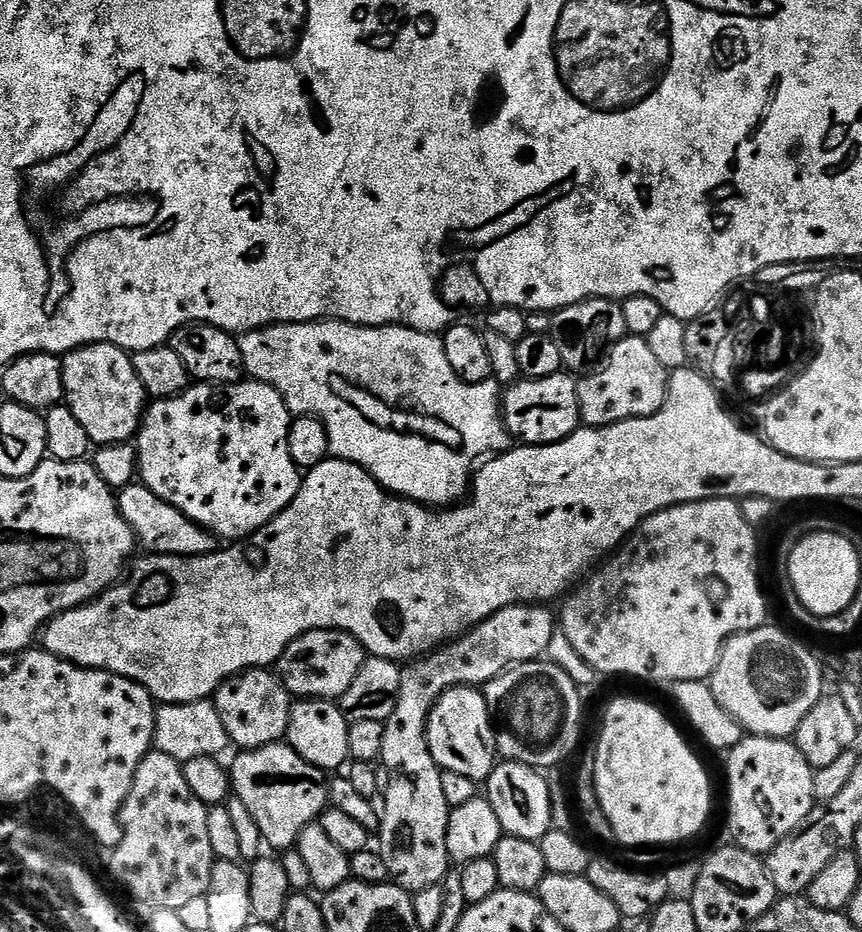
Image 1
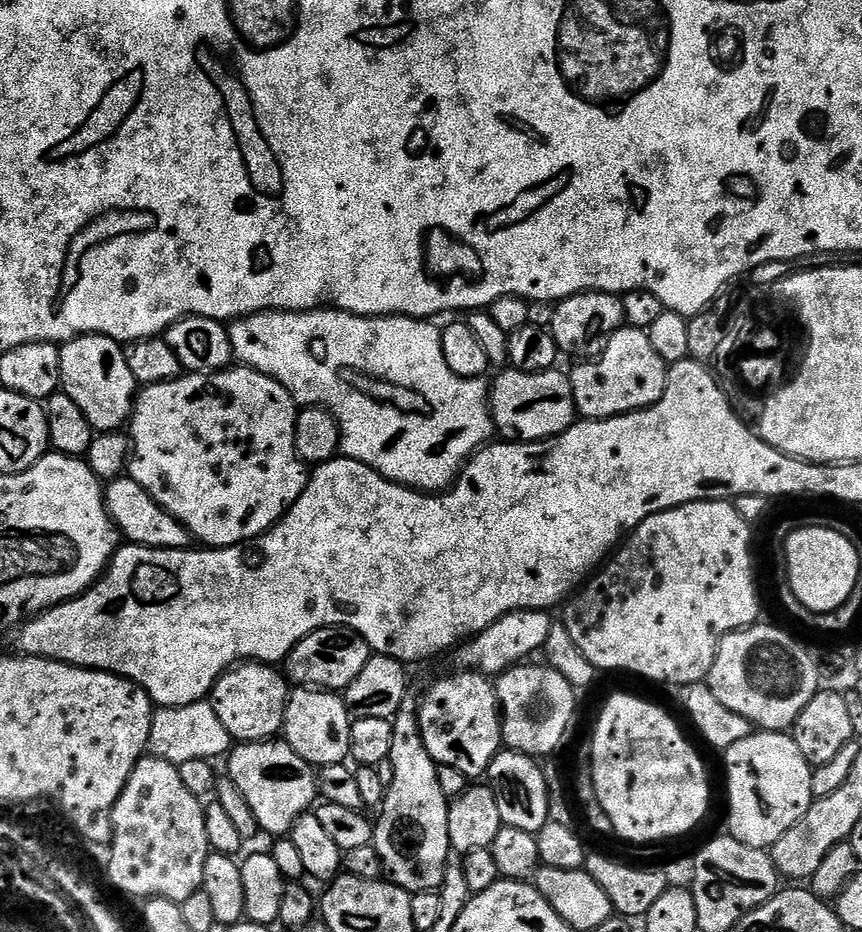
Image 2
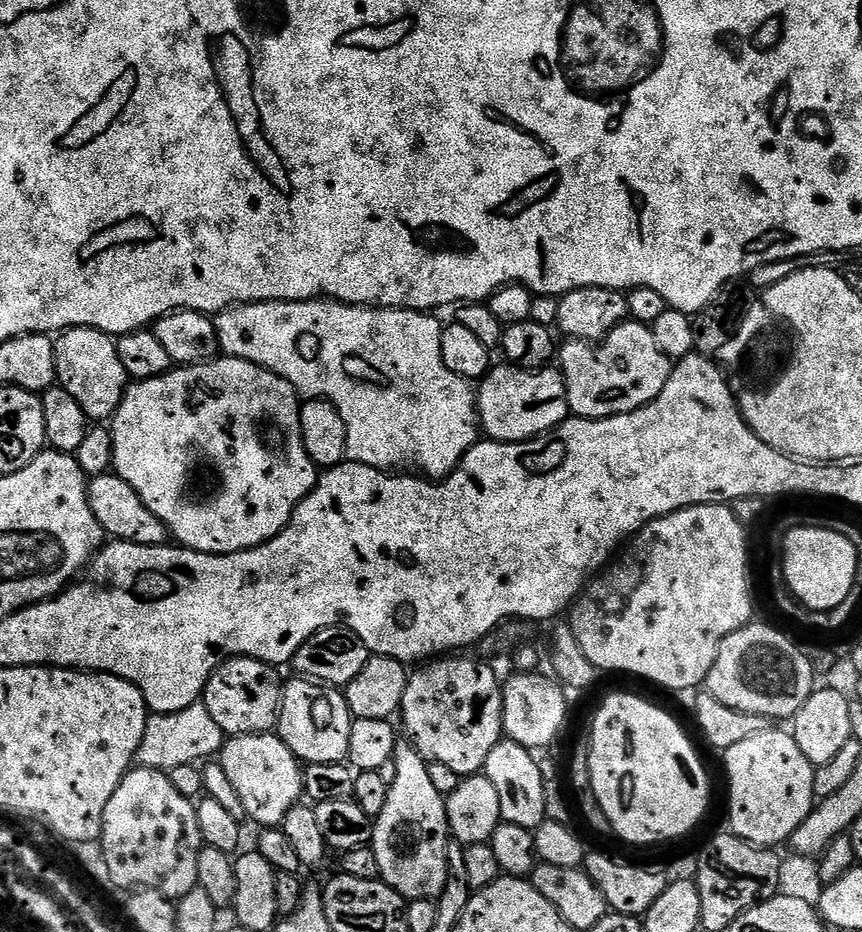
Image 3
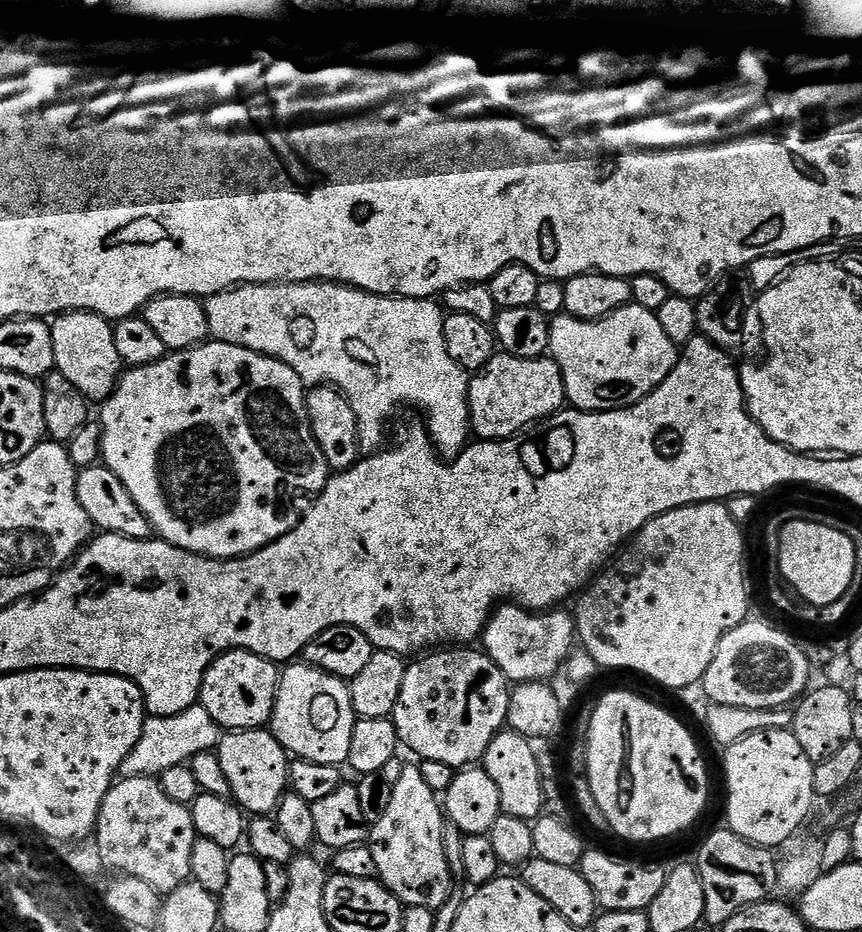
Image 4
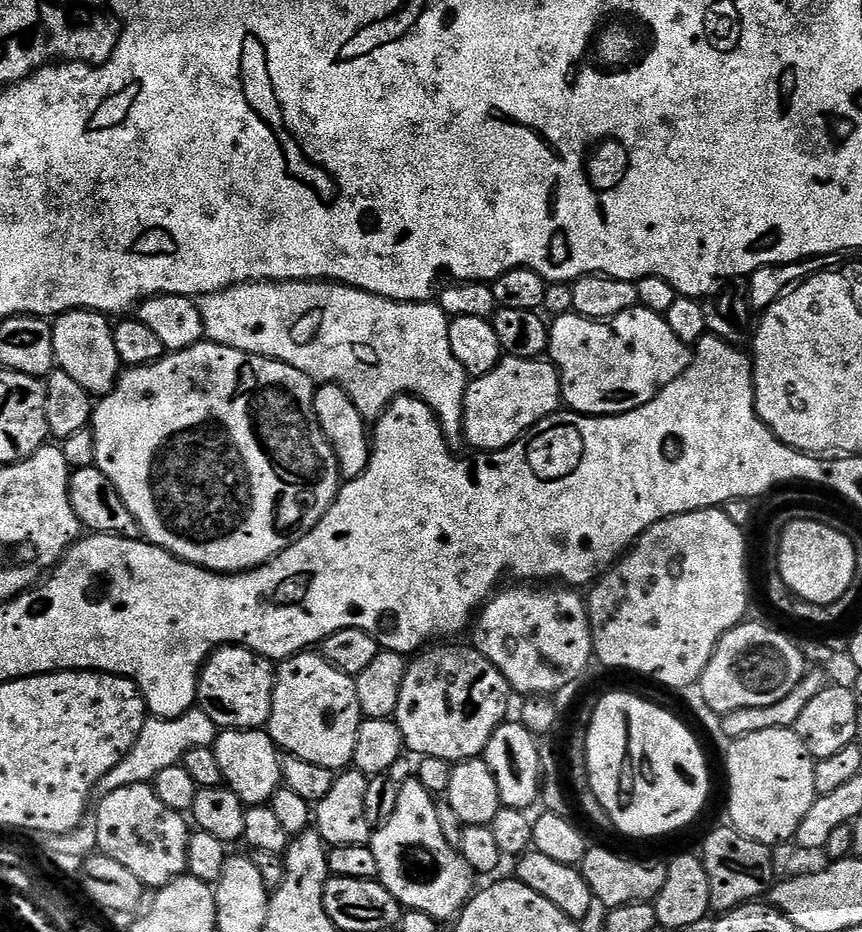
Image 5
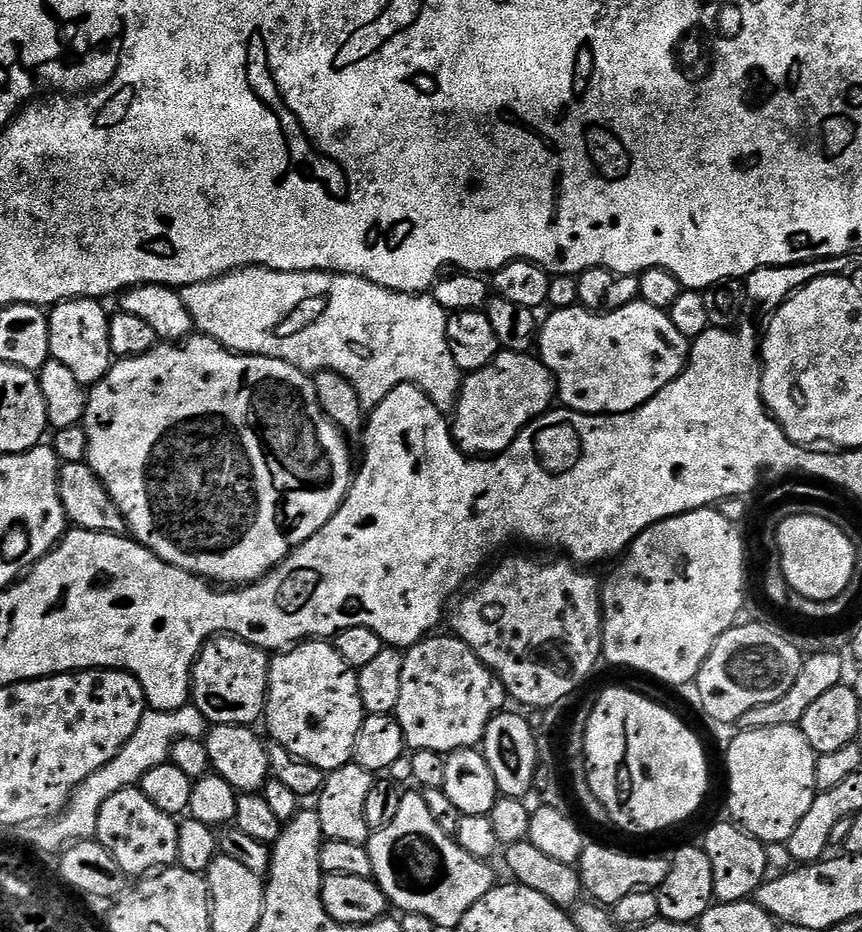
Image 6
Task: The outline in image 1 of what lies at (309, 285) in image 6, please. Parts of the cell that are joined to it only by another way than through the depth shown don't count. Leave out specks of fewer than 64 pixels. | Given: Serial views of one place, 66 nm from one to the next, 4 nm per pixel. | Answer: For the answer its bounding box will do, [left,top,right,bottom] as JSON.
[239,320,510,506]

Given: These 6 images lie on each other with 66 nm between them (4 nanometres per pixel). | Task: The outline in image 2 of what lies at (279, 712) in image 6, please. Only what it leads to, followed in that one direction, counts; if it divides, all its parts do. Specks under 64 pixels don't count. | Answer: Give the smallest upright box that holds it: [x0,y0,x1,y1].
[282,686,352,764]

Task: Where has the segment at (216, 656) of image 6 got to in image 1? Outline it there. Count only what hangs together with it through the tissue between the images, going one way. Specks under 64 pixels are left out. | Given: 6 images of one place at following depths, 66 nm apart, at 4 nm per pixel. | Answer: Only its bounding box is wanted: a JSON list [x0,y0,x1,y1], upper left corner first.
[214,668,293,750]

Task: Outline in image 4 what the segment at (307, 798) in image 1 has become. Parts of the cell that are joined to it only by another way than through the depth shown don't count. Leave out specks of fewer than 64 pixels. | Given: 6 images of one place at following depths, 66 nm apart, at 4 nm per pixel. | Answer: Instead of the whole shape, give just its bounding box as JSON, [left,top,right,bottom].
[218,728,290,817]

